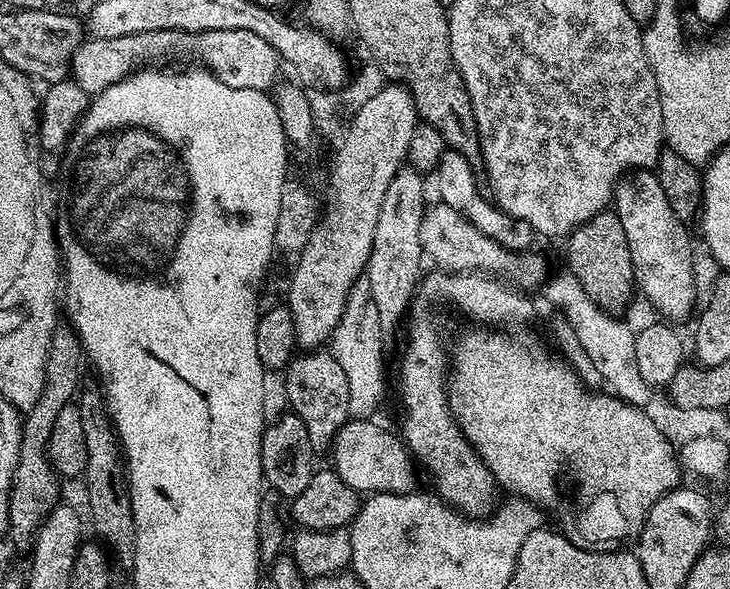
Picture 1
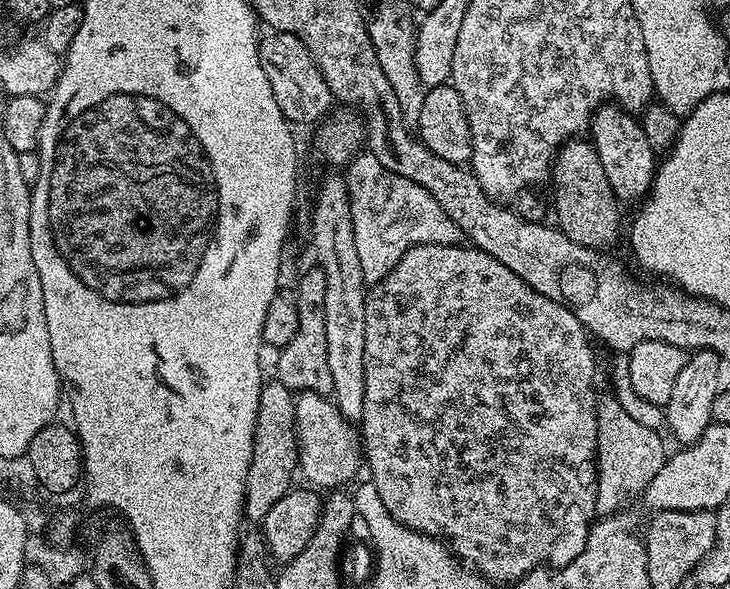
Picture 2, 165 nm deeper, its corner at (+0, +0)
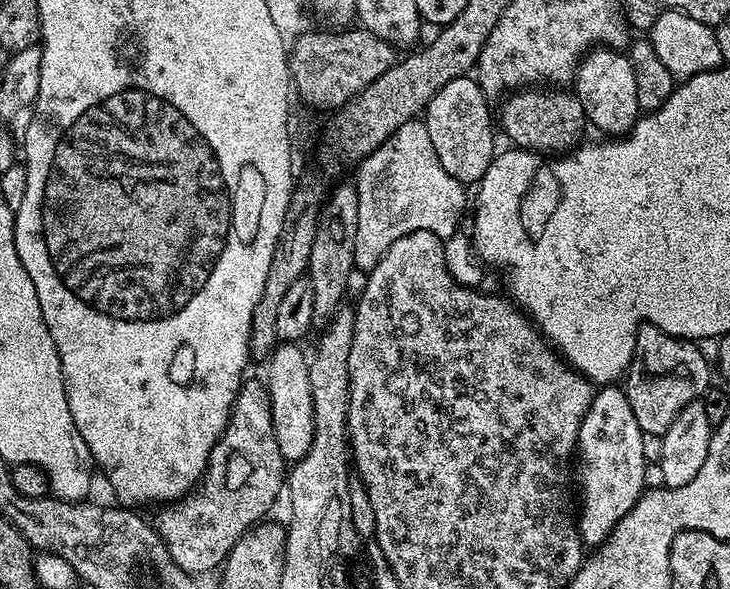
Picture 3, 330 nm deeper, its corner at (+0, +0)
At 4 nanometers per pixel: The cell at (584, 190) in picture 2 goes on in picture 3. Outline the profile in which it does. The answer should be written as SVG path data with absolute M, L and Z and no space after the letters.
M528 86L505 95L502 103L500 112L498 108L498 128L513 140L515 147L541 154L563 154L581 143L586 117L575 91Z

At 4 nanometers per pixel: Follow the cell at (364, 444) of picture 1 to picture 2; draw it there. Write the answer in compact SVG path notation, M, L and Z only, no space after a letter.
M302 392L296 396L296 449L300 455L299 475L305 476L309 485L320 490L336 490L348 486L344 484L351 485L357 479L356 471L362 468L362 437L353 421L346 419L329 397L319 396L316 392Z

